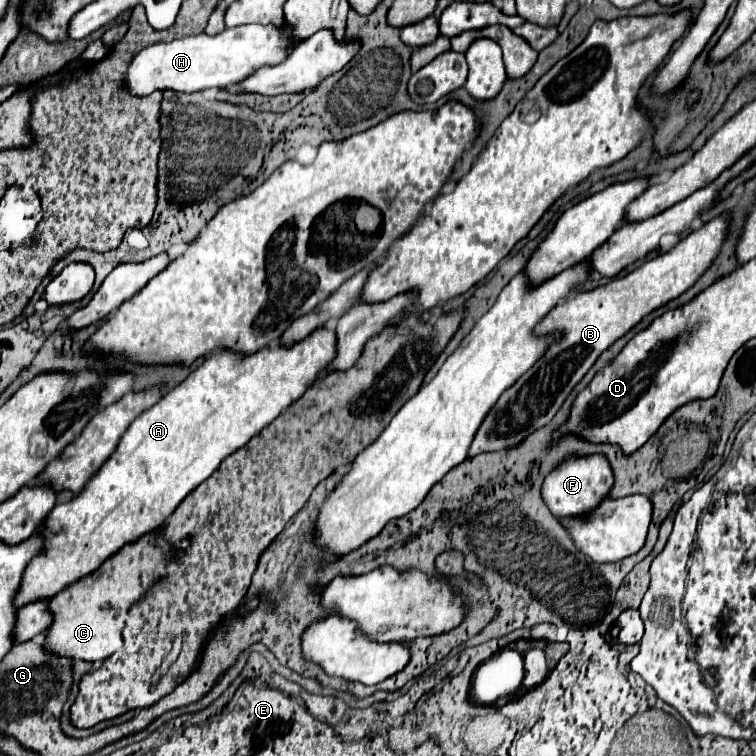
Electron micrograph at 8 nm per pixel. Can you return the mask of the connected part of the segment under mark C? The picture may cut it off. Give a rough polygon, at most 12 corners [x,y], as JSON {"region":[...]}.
{"region":[[160,531],[50,603],[42,647],[104,661],[128,611],[164,573]]}

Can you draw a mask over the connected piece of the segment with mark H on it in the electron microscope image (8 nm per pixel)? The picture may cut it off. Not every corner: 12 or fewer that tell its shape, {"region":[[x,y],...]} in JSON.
{"region":[[240,25],[154,43],[124,89],[228,89],[284,61],[286,29]]}

